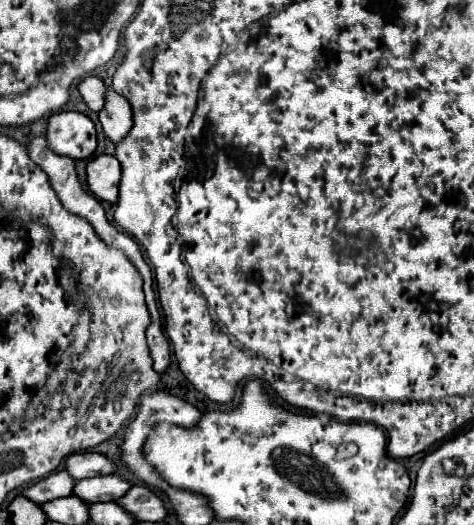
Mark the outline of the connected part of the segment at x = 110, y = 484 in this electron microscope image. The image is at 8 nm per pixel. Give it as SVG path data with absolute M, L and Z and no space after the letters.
M110 474L110 476L86 478L86 480L76 482L74 494L80 496L82 500L86 500L88 504L94 504L94 502L118 500L120 496L124 496L124 492L128 492L128 488L132 488L130 480Z

